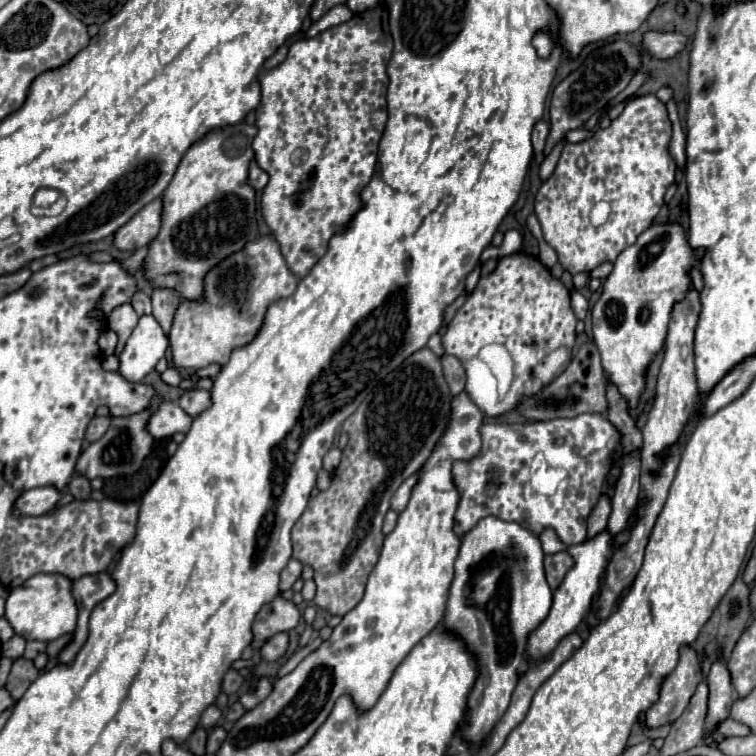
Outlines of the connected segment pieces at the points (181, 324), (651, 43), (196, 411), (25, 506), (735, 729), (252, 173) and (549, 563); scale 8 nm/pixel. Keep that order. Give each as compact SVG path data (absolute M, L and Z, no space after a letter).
M271 236L251 242L241 252L223 260L223 264L213 268L205 278L205 300L199 304L183 302L175 312L169 334L175 366L199 370L215 362L227 364L233 350L247 346L255 334L259 334L267 306L289 298L297 282L279 252L279 244Z
M647 32L643 38L643 48L649 56L655 58L671 58L677 52L681 52L687 44L687 38L679 32Z
M187 390L181 398L179 398L179 406L189 414L189 416L199 416L203 410L207 410L211 406L211 394L207 390Z
M43 486L43 488L31 488L23 492L23 496L15 504L15 514L29 514L39 516L57 506L57 502L63 498L63 492L55 486Z
M727 718L727 720L723 720L723 722L719 724L717 734L719 734L721 738L731 738L731 736L747 736L747 734L751 734L751 730L749 730L745 724Z
M253 160L251 162L251 168L249 168L249 184L255 188L255 190L263 190L269 182L269 174L265 170L259 168L259 164Z
M557 552L553 556L545 556L545 574L551 590L557 590L563 582L565 574L573 568L573 558L567 552Z

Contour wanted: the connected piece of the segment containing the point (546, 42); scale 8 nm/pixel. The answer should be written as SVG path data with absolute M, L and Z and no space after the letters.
M539 32L539 34L535 34L535 38L533 38L533 46L535 46L535 50L537 50L537 54L541 56L541 58L547 58L549 54L551 54L551 50L553 50L553 38L549 36L549 34L545 34L545 32Z

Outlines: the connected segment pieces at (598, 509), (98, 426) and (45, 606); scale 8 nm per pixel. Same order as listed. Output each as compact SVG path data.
M603 496L599 500L599 504L595 506L595 510L591 512L589 520L587 520L587 540L595 538L599 532L605 530L607 526L607 514L611 514L611 502L607 496Z
M95 416L95 418L89 422L87 430L85 430L85 440L87 440L87 442L95 442L95 440L99 440L99 438L107 432L109 422L111 422L111 418Z
M37 574L29 578L23 586L15 588L7 596L5 618L13 626L15 634L25 640L43 640L51 642L63 634L75 630L77 624L77 604L71 594L73 580L63 574Z

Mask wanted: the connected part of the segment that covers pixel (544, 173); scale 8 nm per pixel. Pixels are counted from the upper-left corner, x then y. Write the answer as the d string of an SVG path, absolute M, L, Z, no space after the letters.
M563 137L555 148L551 150L551 154L543 160L543 164L541 164L541 168L539 168L539 178L541 178L541 182L545 182L545 180L553 174L555 164L557 164L557 160L559 160L559 156L561 156L561 150L563 150L563 146L565 146L566 143L565 137Z

